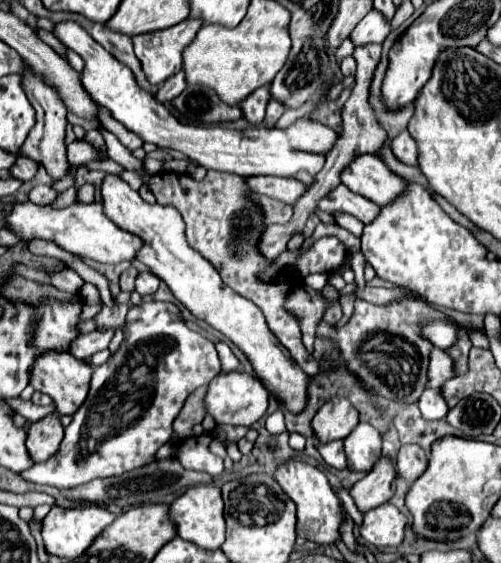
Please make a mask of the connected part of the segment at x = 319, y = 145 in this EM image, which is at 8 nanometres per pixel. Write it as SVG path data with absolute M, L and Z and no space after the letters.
M60 21L54 25L56 39L62 41L64 47L76 51L84 59L84 71L82 71L82 85L88 91L88 95L98 101L104 109L112 113L116 121L120 121L126 129L140 135L144 141L150 141L158 147L168 147L184 153L198 165L214 171L224 173L236 173L242 177L254 177L254 175L272 175L281 177L294 177L298 171L306 171L312 177L322 171L326 163L326 153L330 147L334 147L338 133L322 123L310 121L310 119L298 119L288 129L275 127L248 127L244 131L234 129L222 129L222 127L202 127L202 125L182 125L176 121L176 117L158 103L150 93L142 91L132 71L122 65L118 59L114 59L100 43L94 43L94 39L88 35L86 29L82 29L74 21Z

